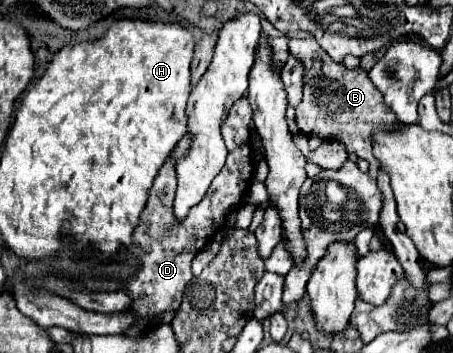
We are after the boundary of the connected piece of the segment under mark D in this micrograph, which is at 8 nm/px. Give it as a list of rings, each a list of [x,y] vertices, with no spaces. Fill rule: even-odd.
[[[240,98],[234,104],[234,110],[230,110],[230,118],[224,124],[224,140],[228,146],[228,162],[222,168],[222,172],[214,178],[206,198],[194,206],[184,222],[174,222],[174,190],[176,190],[176,174],[174,174],[174,158],[178,154],[186,154],[186,146],[190,146],[190,138],[184,136],[182,144],[176,146],[174,154],[166,160],[166,166],[158,172],[158,178],[154,180],[154,186],[150,190],[148,204],[142,212],[140,226],[134,232],[132,244],[124,250],[120,250],[116,260],[140,260],[138,274],[128,280],[124,286],[126,292],[134,296],[134,302],[130,306],[132,314],[138,314],[138,322],[126,330],[126,334],[142,334],[150,326],[146,326],[146,318],[150,314],[160,314],[162,310],[178,310],[184,288],[192,280],[190,264],[198,250],[202,250],[206,244],[210,244],[216,230],[220,230],[226,224],[226,216],[238,208],[242,196],[246,194],[250,180],[252,180],[252,150],[250,150],[250,128],[252,128],[252,114],[250,104],[246,98]]]

